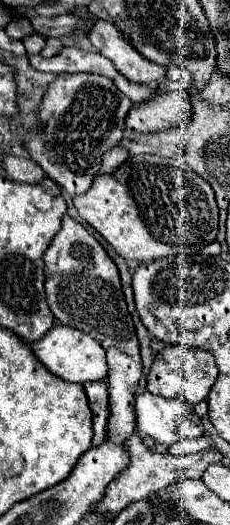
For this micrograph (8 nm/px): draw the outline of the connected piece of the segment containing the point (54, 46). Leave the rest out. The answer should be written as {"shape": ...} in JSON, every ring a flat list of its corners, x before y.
{"shape":[[47,39,45,47,43,47,43,51,41,51,39,55,41,55,41,57,55,57,55,55,61,53,63,47,65,47,65,45,61,43,61,39]]}

